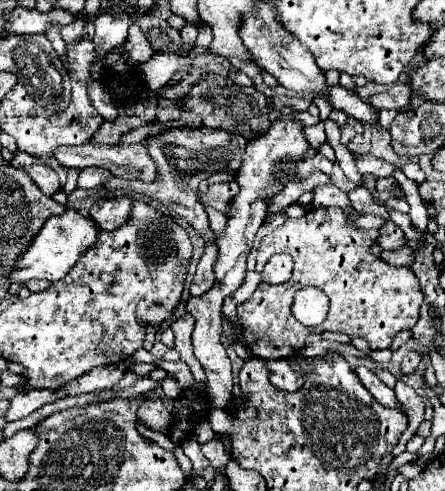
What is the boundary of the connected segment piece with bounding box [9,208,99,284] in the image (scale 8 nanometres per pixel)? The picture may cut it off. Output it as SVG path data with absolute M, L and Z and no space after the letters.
M67 208L63 214L51 216L15 262L9 282L25 284L29 280L61 280L77 264L79 256L97 242L97 234L99 228L95 226L95 222L91 218L81 216L75 208Z

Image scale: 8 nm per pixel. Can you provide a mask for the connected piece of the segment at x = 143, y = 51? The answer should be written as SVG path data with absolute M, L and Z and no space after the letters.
M137 22L131 24L129 38L127 38L127 42L123 44L123 48L125 48L125 52L127 52L127 56L129 56L129 60L131 60L133 64L143 64L143 62L147 62L147 60L151 58L151 54L155 52L155 50L151 48L151 44L147 42L147 38L145 38L145 34L143 34L143 30L139 28Z

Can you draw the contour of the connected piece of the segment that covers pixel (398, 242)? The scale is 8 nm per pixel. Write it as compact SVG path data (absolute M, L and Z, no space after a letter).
M387 220L385 226L383 226L379 232L381 232L381 236L379 236L379 246L381 246L383 250L399 250L399 248L403 248L405 242L407 242L403 230L401 230L395 222L391 222L391 220Z

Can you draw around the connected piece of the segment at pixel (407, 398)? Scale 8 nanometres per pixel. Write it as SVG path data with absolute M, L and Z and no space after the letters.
M397 380L395 394L397 394L397 400L403 404L403 410L405 410L405 414L407 414L407 418L409 418L409 428L403 432L399 444L397 444L397 446L393 448L393 452L391 452L391 454L395 454L395 456L399 456L401 452L405 452L405 444L415 436L419 424L423 422L425 404L423 404L421 396L419 396L413 388L409 388L403 380Z

